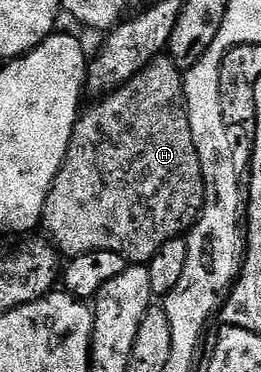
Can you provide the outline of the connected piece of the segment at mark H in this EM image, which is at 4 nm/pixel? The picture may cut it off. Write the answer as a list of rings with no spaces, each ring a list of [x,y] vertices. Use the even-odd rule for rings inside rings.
[[[169,56],[154,58],[144,70],[137,72],[137,76],[133,76],[126,84],[106,95],[102,100],[96,101],[99,103],[88,114],[86,111],[75,123],[75,130],[71,133],[71,143],[67,149],[67,159],[64,160],[63,167],[51,186],[41,219],[42,229],[48,230],[46,233],[50,241],[54,242],[64,255],[74,256],[94,250],[104,250],[105,252],[121,252],[121,256],[125,256],[128,263],[146,264],[153,256],[157,256],[157,248],[169,244],[169,240],[184,237],[195,225],[196,220],[203,215],[203,205],[208,201],[207,185],[203,179],[203,165],[197,156],[197,148],[193,144],[193,128],[189,128],[187,101],[183,95],[183,76],[184,71],[180,70]]]

